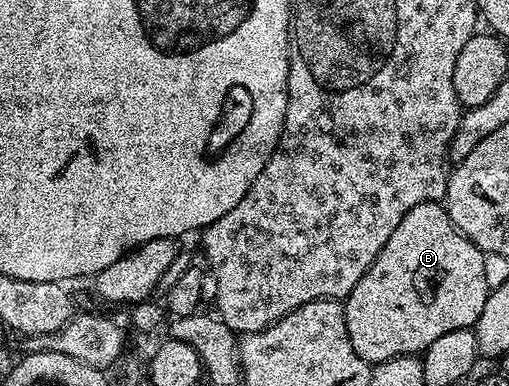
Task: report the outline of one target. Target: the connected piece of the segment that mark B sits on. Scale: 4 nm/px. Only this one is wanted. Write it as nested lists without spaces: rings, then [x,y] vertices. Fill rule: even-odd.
[[[442,203],[418,204],[401,218],[373,266],[345,298],[349,342],[372,366],[398,356],[419,356],[452,330],[474,329],[488,293],[485,253],[457,230]]]

